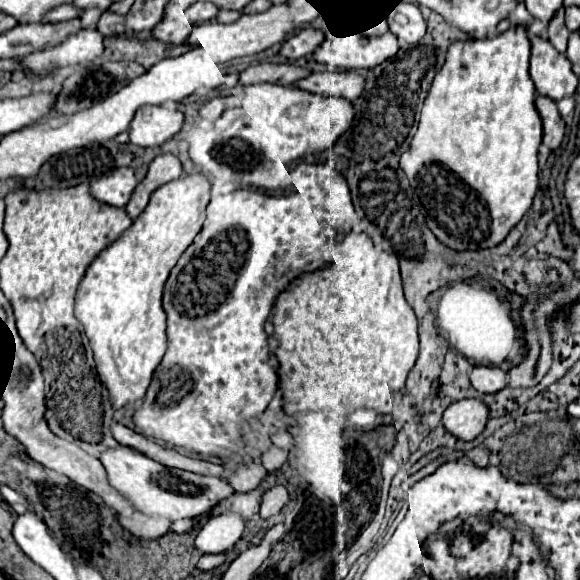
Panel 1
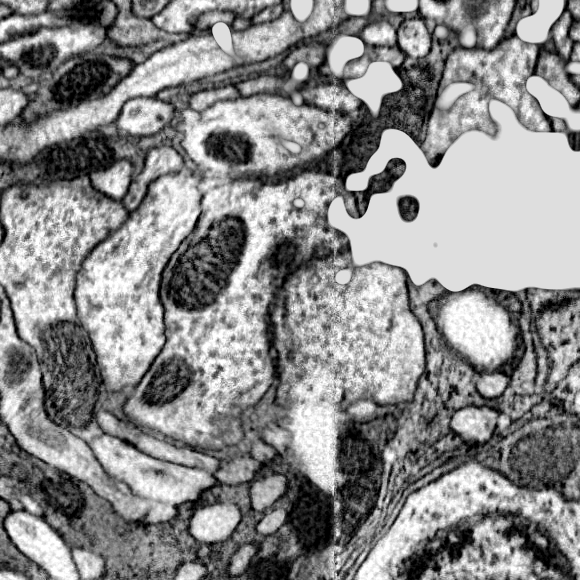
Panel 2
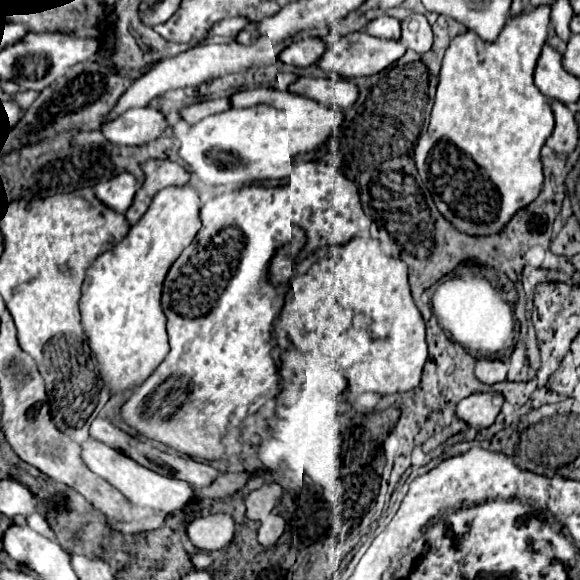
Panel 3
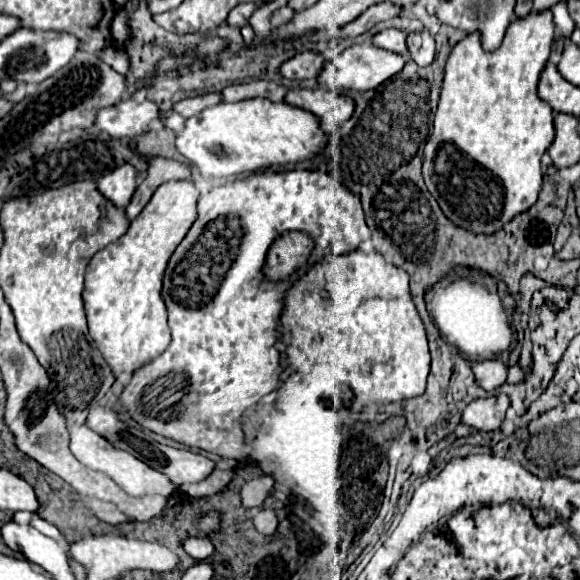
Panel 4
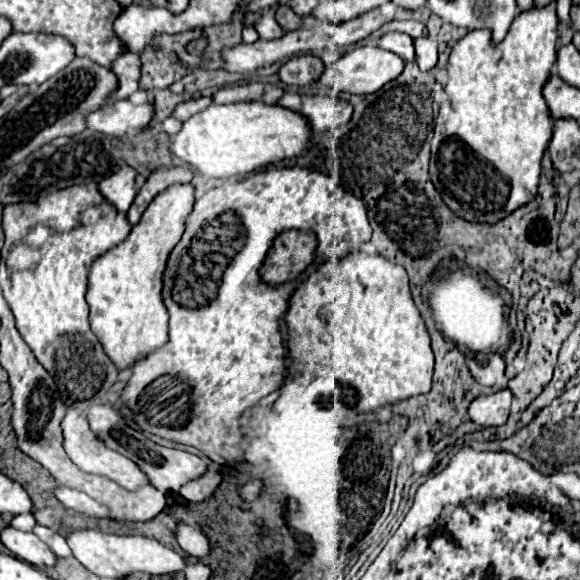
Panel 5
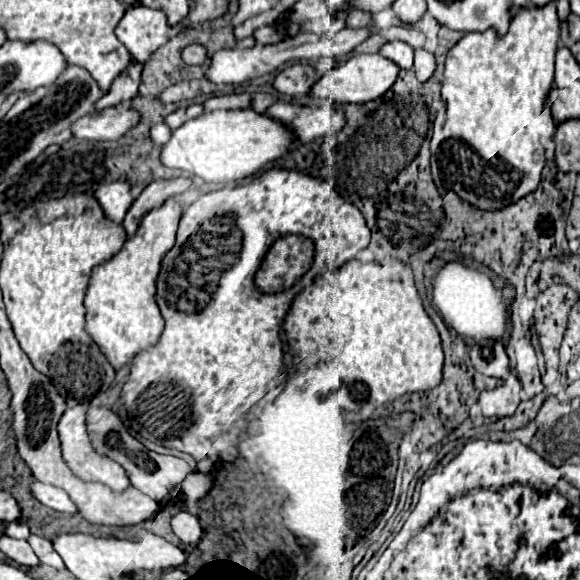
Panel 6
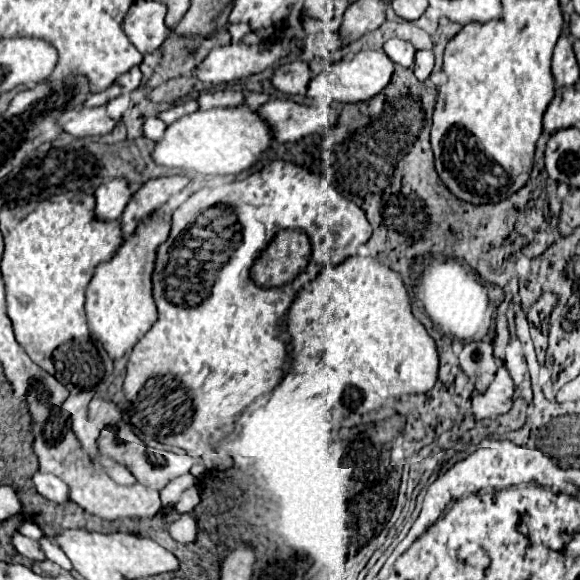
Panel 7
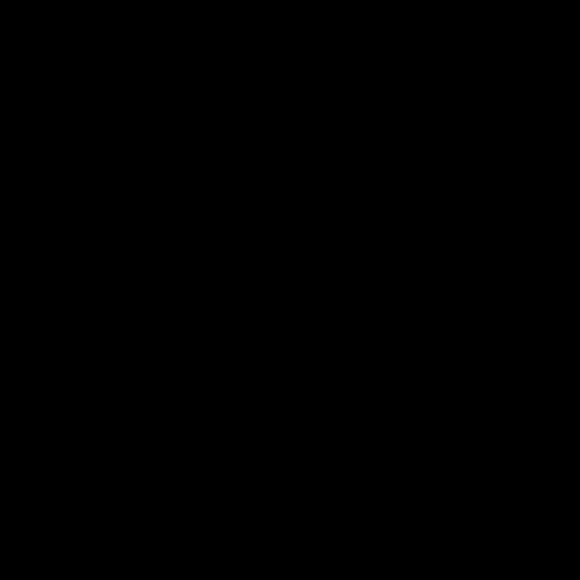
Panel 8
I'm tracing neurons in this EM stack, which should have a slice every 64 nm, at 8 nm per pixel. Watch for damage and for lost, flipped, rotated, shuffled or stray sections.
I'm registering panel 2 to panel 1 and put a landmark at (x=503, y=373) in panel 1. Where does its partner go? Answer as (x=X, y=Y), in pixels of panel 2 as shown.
(x=507, y=383)

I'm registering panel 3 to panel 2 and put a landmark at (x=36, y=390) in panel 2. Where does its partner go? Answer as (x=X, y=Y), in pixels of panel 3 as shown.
(x=36, y=399)

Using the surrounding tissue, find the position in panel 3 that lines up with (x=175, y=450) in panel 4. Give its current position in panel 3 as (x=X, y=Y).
(x=175, y=459)

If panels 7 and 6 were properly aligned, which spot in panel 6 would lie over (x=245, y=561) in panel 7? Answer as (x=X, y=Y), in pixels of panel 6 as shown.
(x=242, y=555)

